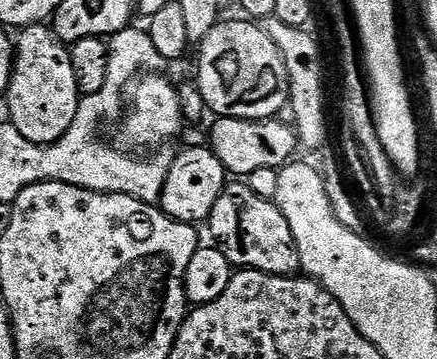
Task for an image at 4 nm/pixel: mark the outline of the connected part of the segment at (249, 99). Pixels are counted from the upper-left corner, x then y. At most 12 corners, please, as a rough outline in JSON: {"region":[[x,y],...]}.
{"region":[[218,21],[197,87],[217,117],[271,119],[284,59],[253,21]]}

